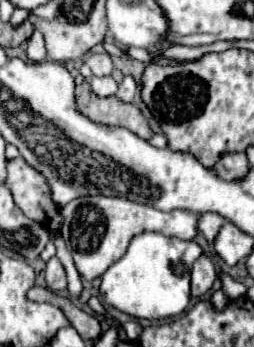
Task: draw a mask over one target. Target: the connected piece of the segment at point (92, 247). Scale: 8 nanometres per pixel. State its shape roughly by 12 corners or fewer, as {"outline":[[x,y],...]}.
{"outline":[[104,195],[64,205],[60,235],[86,281],[132,237],[192,241],[196,213]]}

